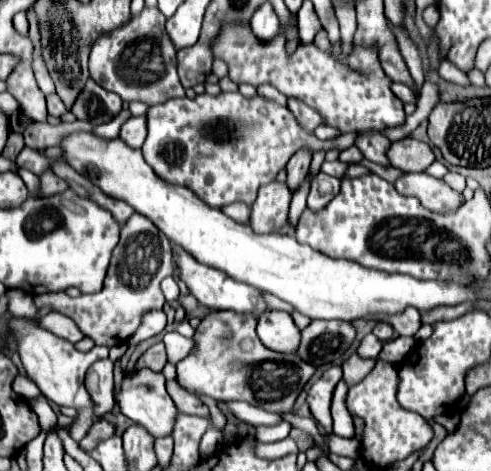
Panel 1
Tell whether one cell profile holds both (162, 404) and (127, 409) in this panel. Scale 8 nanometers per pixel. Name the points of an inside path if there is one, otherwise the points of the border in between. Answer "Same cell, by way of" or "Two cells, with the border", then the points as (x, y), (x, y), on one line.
Same cell, by way of (145, 404)

